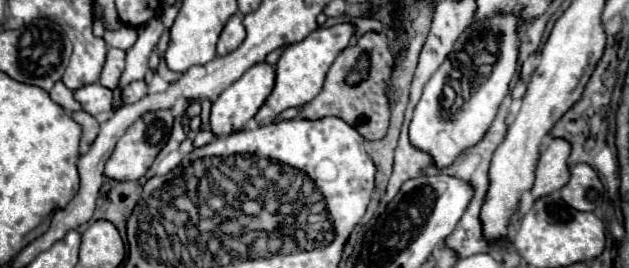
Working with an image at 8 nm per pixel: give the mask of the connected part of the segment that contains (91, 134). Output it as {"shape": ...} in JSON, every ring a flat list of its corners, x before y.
{"shape":[[74,111,72,119,82,127,82,141,80,141,80,153,86,153,90,149,90,145,94,143,96,135,98,135,98,127,100,123,88,115,86,111]]}

